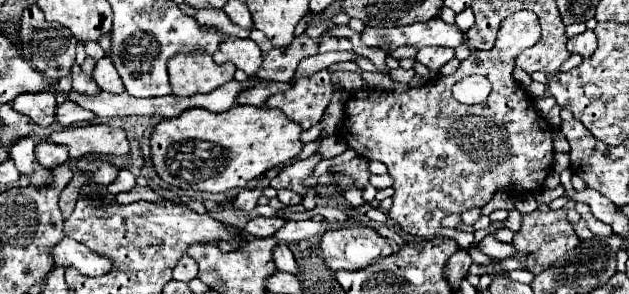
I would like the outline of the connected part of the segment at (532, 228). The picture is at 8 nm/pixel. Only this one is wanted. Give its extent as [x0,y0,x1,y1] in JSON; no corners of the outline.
[513,209,579,271]

